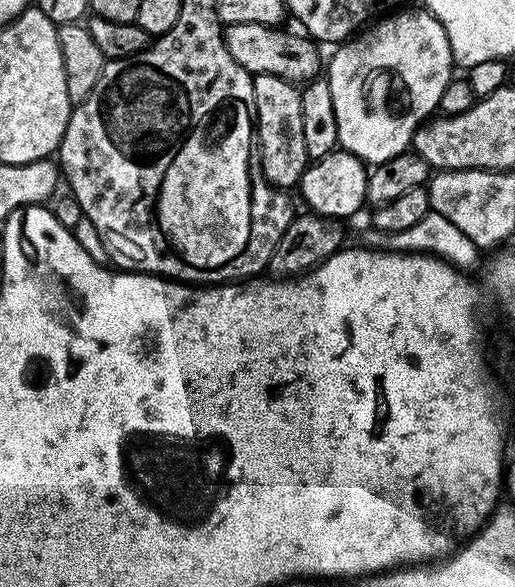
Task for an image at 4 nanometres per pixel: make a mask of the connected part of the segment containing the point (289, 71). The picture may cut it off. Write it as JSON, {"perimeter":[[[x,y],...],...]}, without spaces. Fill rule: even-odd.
{"perimeter":[[[229,24],[224,28],[224,41],[238,66],[253,74],[270,74],[283,80],[307,82],[321,75],[322,60],[317,41],[307,35],[295,36],[292,32],[280,32],[279,27],[267,28],[261,24]]]}

